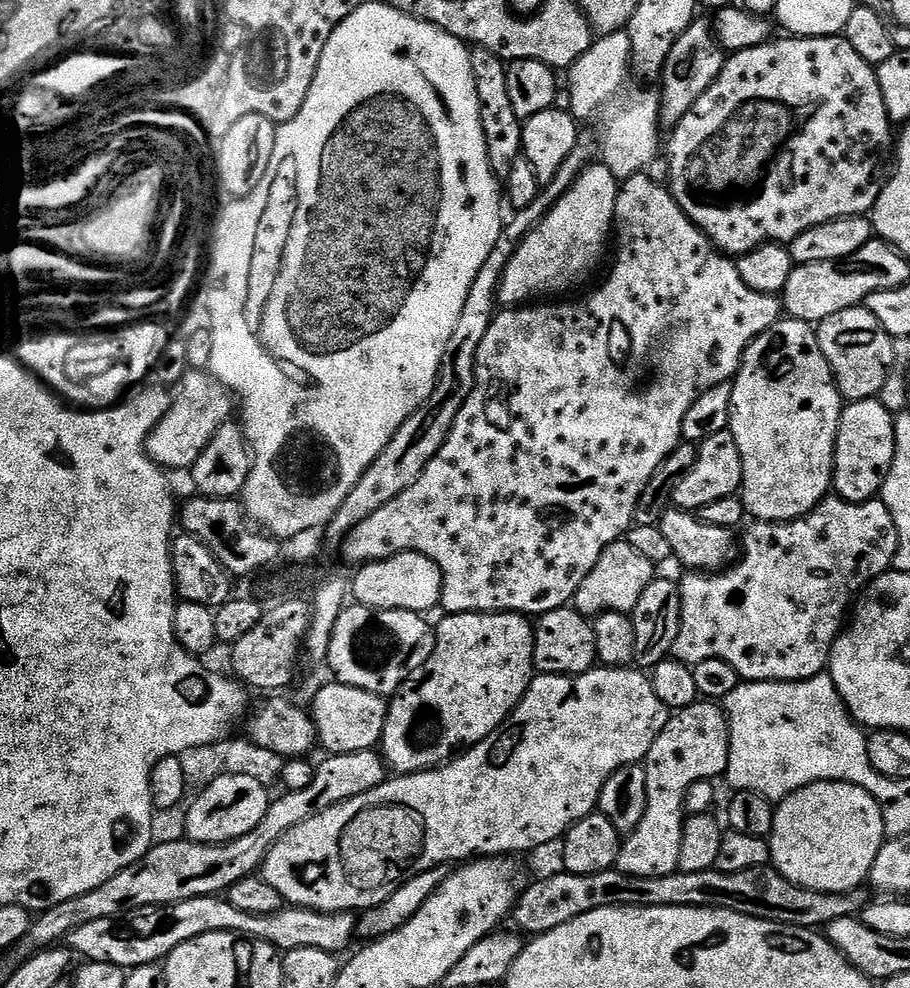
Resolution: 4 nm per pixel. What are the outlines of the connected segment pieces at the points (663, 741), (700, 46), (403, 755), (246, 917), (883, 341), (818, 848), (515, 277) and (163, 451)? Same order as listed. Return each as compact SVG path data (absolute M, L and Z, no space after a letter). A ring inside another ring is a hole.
M697 702L689 708L681 708L669 715L665 728L650 746L647 756L642 761L646 774L646 814L642 822L621 843L620 856L616 859L619 871L638 878L662 878L666 874L677 871L680 866L682 850L682 830L686 819L684 795L699 780L715 781L716 776L723 777L728 770L728 717L723 707L716 702Z
M703 18L693 20L686 34L682 34L678 42L674 42L674 50L670 50L670 58L666 58L664 63L664 92L662 91L660 96L660 119L665 125L676 125L691 110L694 102L698 102L698 98L702 98L702 94L710 90L710 86L722 74L725 59L726 53L716 39L713 21Z
M453 612L434 631L436 645L430 658L410 674L388 705L380 744L385 765L396 774L435 770L453 759L461 746L477 744L494 734L511 716L534 679L534 624L519 612Z
M219 895L199 896L177 904L130 908L114 918L86 922L86 926L78 926L78 930L68 933L66 944L77 957L84 956L80 958L85 961L110 962L119 968L131 970L143 964L163 961L178 946L182 946L182 942L190 942L190 938L211 932L234 932L241 938L264 940L281 953L309 948L341 954L353 947L352 939L358 936L358 920L351 912L315 912L313 908L295 906L285 906L265 916L255 916L234 910L231 902Z
M857 306L850 310L842 310L842 314L830 314L818 326L818 335L822 354L826 354L826 362L832 371L832 379L845 401L871 400L879 397L883 384L893 371L892 344L893 337L870 314L870 310Z
M818 782L817 784L806 786L802 790L798 790L794 794L790 794L784 800L779 801L775 805L775 809L776 813L774 814L772 834L767 837L768 849L772 851L770 864L776 871L782 873L790 883L797 884L803 888L809 888L810 890L818 890L819 892L853 892L855 888L861 887L867 881L874 866L874 858L878 858L878 850L884 845L886 837L884 835L882 810L873 796L866 790L862 790L862 786L854 786L846 782Z
M602 162L580 173L572 188L545 214L543 222L518 246L500 283L499 303L524 306L539 301L548 291L564 292L584 280L600 264L604 243L609 243L616 219L621 181Z
M190 370L179 382L180 397L173 399L172 405L166 410L164 417L154 426L148 435L146 451L155 464L165 470L184 468L190 470L194 462L210 446L210 438L218 434L223 424L229 423L228 416L234 412L234 400L227 388L215 376L204 370Z

